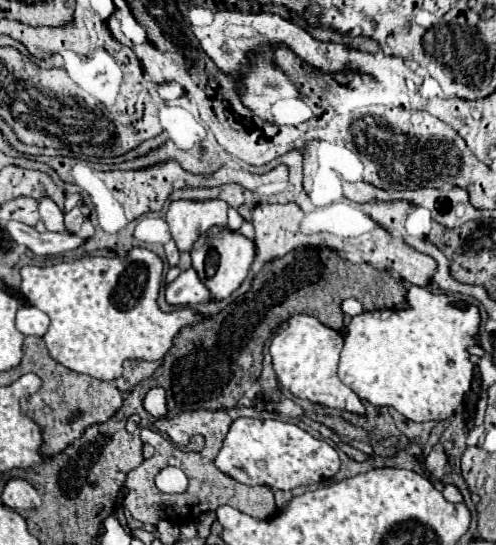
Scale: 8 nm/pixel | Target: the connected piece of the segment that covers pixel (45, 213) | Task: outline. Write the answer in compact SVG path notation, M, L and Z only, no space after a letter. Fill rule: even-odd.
M43 197L39 201L39 213L41 213L41 221L45 223L47 231L53 231L53 233L63 233L65 231L63 211L49 197Z

